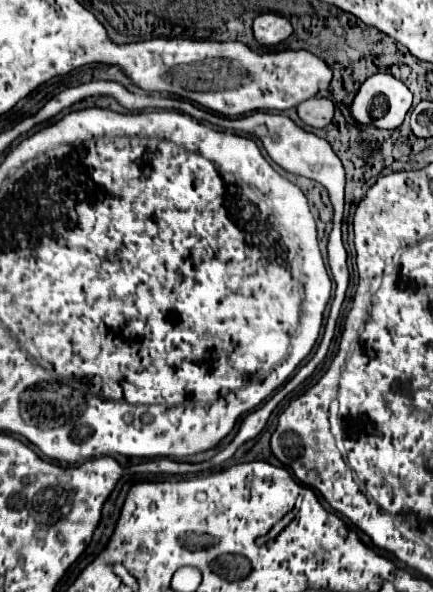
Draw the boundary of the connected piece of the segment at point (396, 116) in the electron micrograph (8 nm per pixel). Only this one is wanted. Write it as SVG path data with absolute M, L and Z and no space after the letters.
M391 73L371 75L357 91L351 113L357 123L371 123L379 129L395 129L411 109L413 93Z

